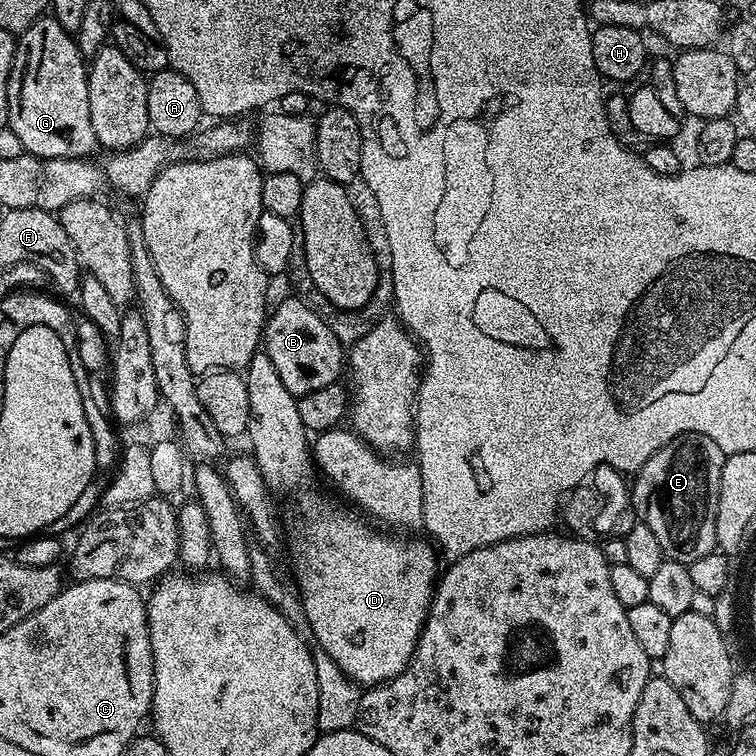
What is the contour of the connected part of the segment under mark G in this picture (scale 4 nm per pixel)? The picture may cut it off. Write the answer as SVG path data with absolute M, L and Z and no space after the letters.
M51 14L41 15L24 32L19 33L16 42L16 53L14 54L14 66L10 70L10 86L8 87L8 97L10 98L10 114L8 115L8 128L18 134L18 139L22 141L25 153L38 158L74 158L82 160L91 157L92 151L97 151L96 135L94 134L94 122L90 122L90 90L88 89L88 64L86 57L80 53L76 45L76 37L73 33L64 29L61 24L53 18Z

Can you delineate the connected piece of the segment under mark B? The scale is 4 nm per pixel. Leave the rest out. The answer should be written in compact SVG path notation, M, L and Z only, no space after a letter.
M299 298L284 300L267 313L264 322L262 350L274 362L282 386L297 398L314 394L322 386L330 386L341 379L346 368L346 348L340 345L341 337L320 317L316 311Z

